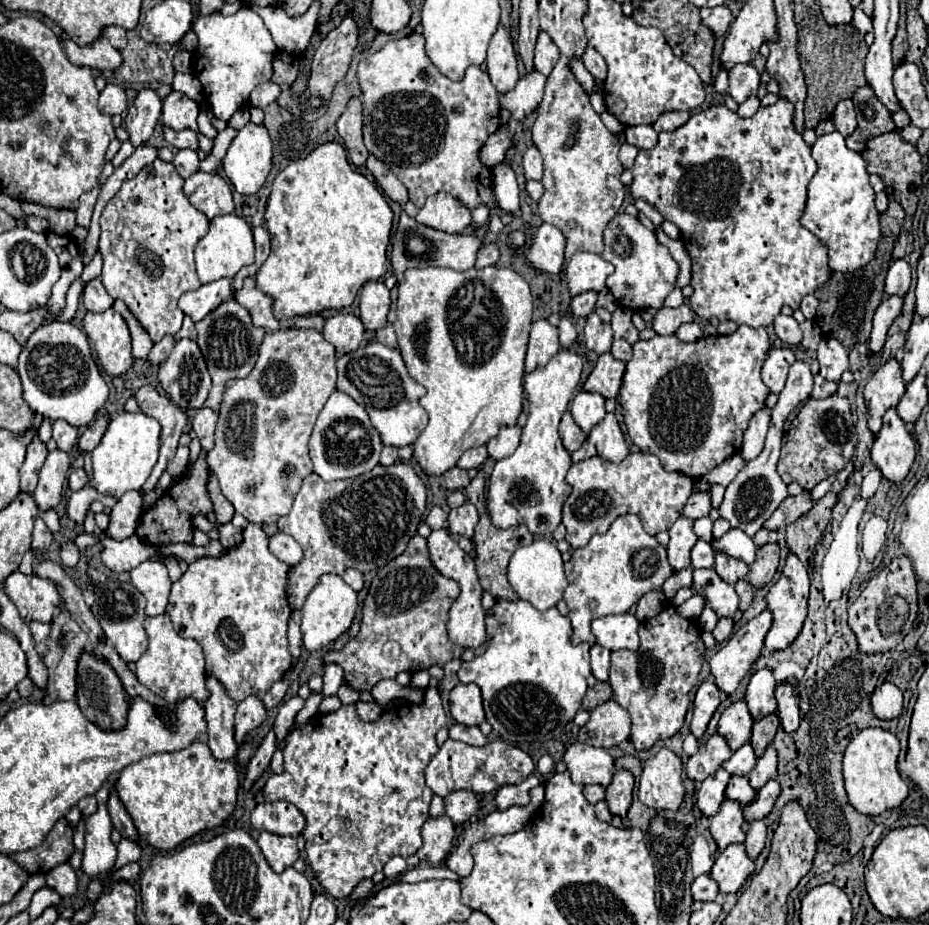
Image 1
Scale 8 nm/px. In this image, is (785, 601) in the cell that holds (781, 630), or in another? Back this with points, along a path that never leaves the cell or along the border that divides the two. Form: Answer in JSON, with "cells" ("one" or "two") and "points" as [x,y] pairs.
{"cells":"one","points":[[787,616]]}

